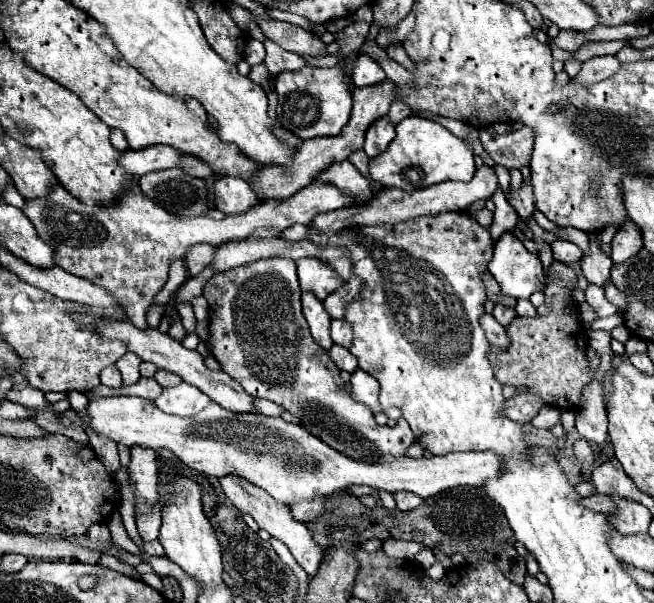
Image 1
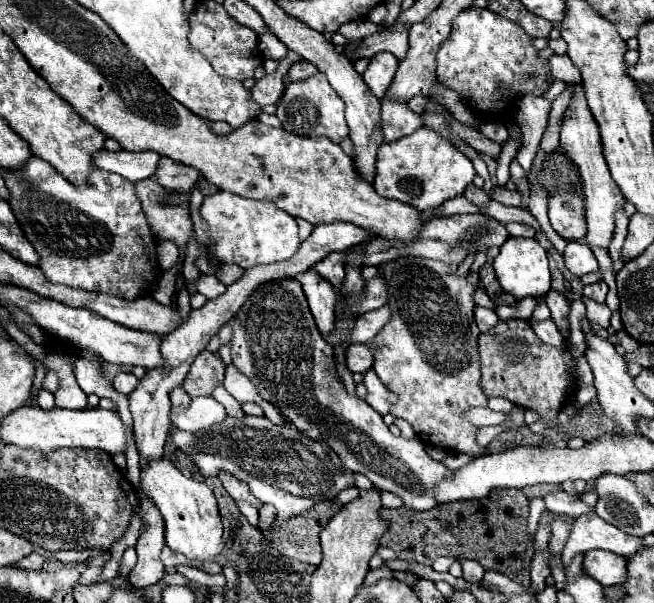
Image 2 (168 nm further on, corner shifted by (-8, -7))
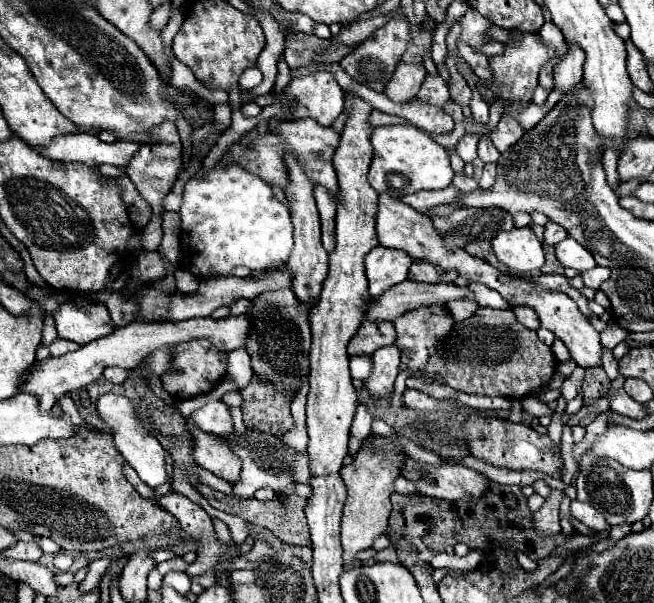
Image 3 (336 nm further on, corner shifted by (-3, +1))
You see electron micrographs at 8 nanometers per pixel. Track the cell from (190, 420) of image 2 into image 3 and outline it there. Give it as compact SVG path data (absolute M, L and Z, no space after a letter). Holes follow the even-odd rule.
M221 400L205 404L191 416L191 420L201 430L217 436L229 436L233 432L233 418L231 418L229 406L225 406Z

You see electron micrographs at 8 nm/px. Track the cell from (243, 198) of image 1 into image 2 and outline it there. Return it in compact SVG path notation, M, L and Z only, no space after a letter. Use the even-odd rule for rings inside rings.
M218 190L216 194L204 198L200 214L208 224L208 236L214 238L216 258L220 262L238 264L244 270L258 264L288 260L300 246L296 218L276 208L276 204L270 200L240 198L236 194Z

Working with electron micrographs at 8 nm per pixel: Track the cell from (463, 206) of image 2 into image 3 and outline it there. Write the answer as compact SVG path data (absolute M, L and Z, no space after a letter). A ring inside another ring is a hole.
M443 188L443 190L433 190L433 192L427 192L427 190L421 190L421 192L415 192L415 194L409 194L409 196L401 196L399 200L403 204L409 204L413 206L417 212L427 212L429 208L435 208L439 204L445 204L445 202L451 202L451 200L457 200L461 196L461 192L455 192L455 188Z

